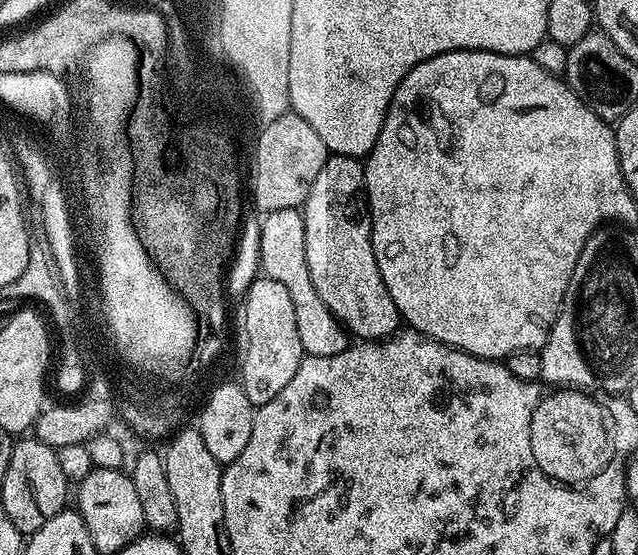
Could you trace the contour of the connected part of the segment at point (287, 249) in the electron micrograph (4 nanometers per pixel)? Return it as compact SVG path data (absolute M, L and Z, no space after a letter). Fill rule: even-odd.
M300 208L271 211L260 218L259 235L260 272L283 283L283 288L291 294L291 304L295 306L295 323L299 327L299 343L306 357L330 357L348 349L351 341L337 317L325 306L323 299L311 283L307 271L305 254L305 219Z

